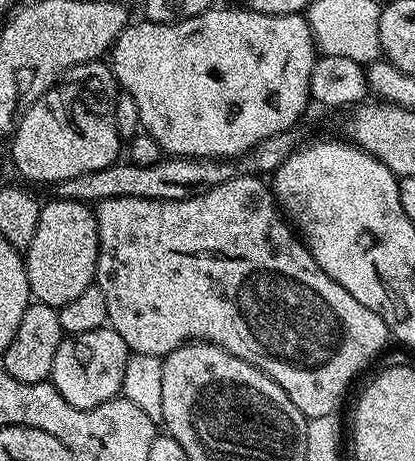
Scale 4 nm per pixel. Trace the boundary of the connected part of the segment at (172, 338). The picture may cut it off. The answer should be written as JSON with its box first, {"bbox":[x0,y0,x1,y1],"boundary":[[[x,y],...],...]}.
{"bbox":[94,175,389,419],"boundary":[[[238,175],[233,181],[225,181],[225,185],[217,185],[217,189],[209,189],[204,195],[194,195],[188,199],[177,201],[161,201],[160,199],[142,199],[141,197],[109,197],[100,203],[94,204],[95,220],[97,221],[97,233],[99,234],[99,256],[97,257],[97,269],[95,270],[94,286],[105,293],[105,305],[109,309],[107,314],[108,324],[125,341],[128,352],[137,355],[168,355],[173,349],[177,349],[182,343],[202,341],[215,343],[221,349],[241,357],[249,365],[256,367],[258,371],[264,371],[297,405],[297,409],[308,419],[325,417],[336,410],[335,406],[343,399],[347,386],[355,379],[355,374],[389,343],[389,332],[385,321],[373,313],[373,309],[365,309],[353,293],[341,289],[321,265],[307,250],[302,238],[289,226],[288,220],[281,214],[280,208],[275,202],[274,194],[262,178],[253,175]]]}

